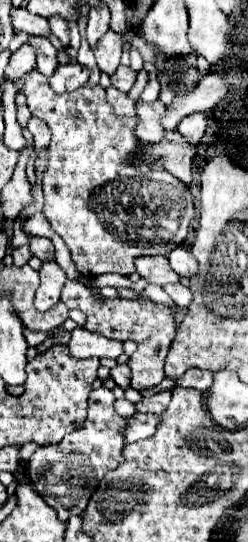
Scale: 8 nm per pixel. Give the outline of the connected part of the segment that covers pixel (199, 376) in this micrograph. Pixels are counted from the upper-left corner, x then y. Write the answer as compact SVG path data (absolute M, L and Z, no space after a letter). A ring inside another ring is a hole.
M191 368L175 384L183 386L183 388L193 388L193 390L205 392L209 388L209 384L213 384L213 372L211 370L201 370L201 368Z

